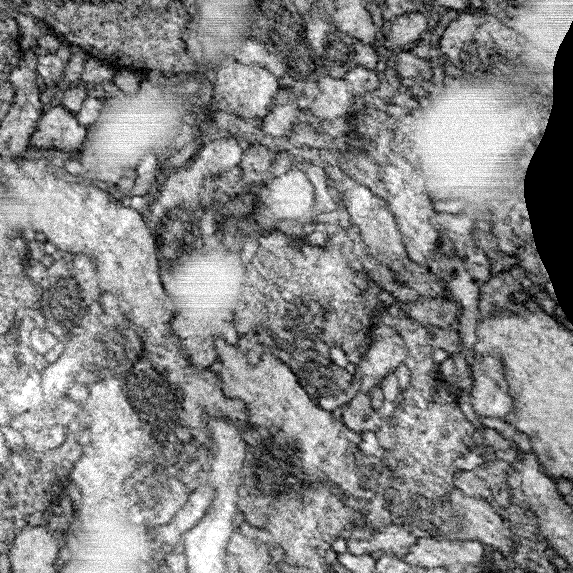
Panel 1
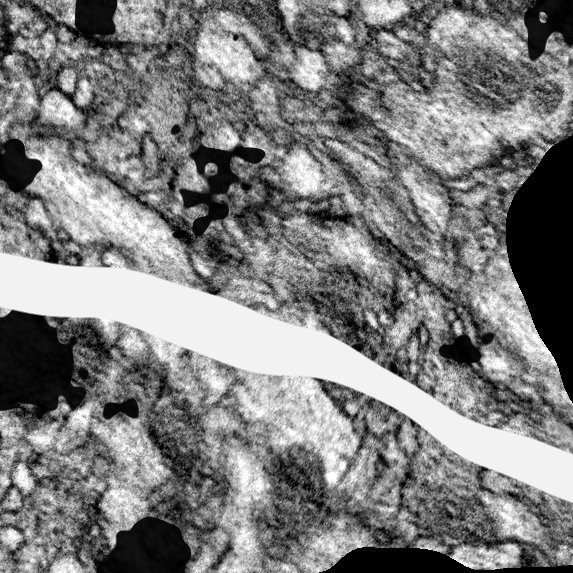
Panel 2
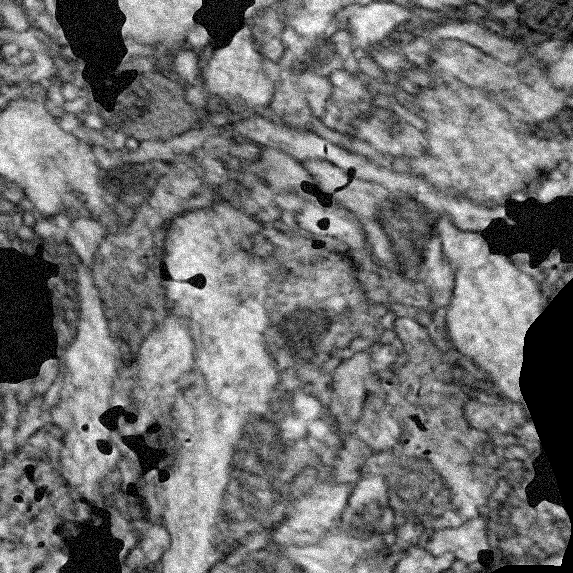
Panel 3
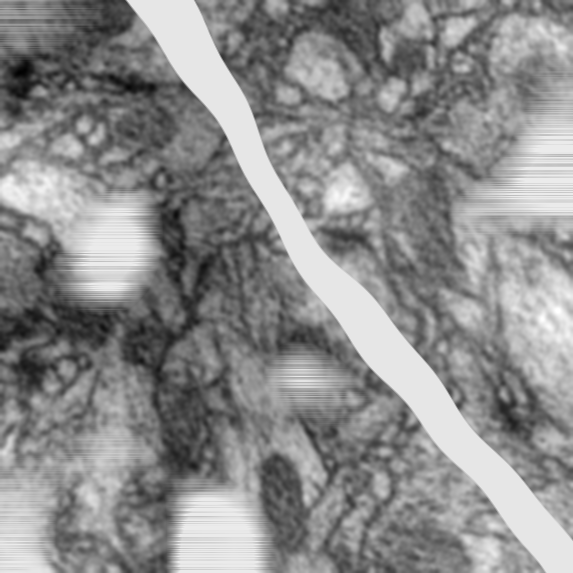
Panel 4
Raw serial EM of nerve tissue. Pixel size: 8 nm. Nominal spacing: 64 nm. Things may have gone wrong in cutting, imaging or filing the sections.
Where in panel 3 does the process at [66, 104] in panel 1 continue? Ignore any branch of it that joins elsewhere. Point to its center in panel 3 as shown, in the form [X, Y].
[71, 93]

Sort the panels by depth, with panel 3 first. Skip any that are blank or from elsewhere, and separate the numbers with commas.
3, 4, 2, 1

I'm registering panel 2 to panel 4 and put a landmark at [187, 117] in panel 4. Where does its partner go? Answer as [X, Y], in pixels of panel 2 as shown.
[154, 76]

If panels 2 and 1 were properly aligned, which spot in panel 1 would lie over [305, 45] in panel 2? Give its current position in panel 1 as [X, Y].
[329, 75]

